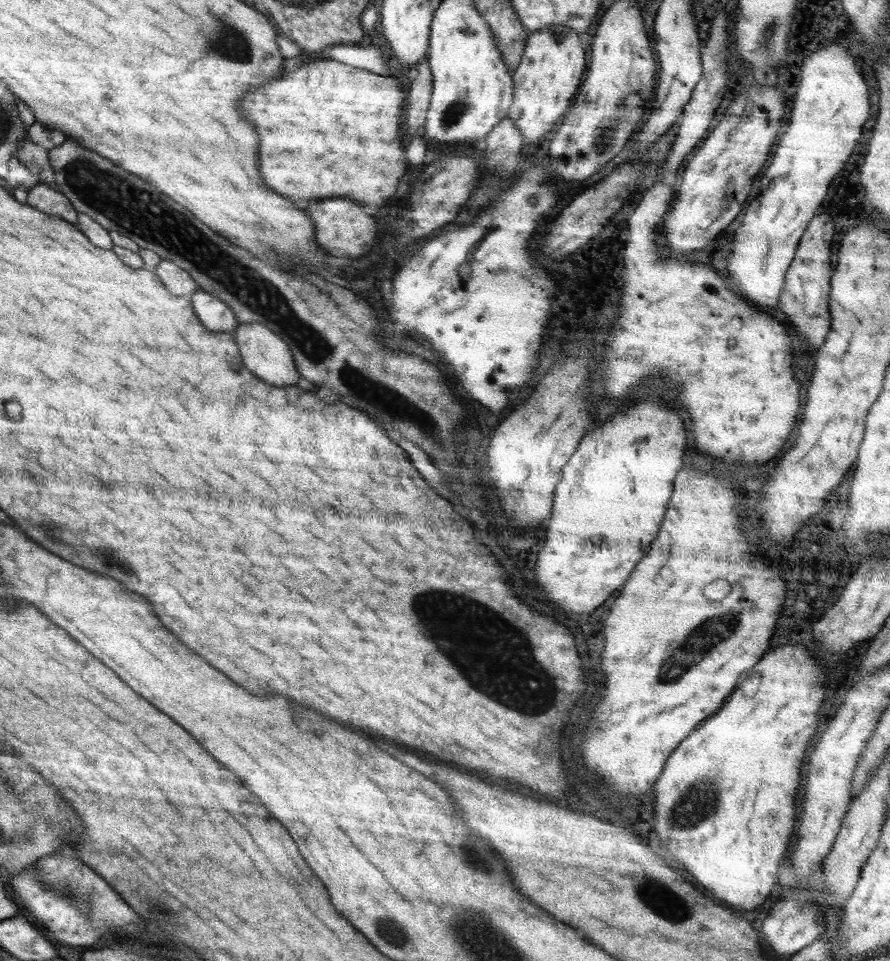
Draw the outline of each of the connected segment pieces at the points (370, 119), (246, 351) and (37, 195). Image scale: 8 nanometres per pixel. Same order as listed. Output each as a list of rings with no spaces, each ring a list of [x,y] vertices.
[[[322,58],[290,70],[288,74],[282,72],[274,82],[250,88],[250,92],[240,98],[238,106],[258,134],[258,170],[268,188],[280,196],[288,196],[294,204],[298,200],[308,202],[332,196],[380,204],[396,192],[398,178],[406,172],[398,122],[402,100],[404,96],[396,77],[384,78],[362,68],[356,68],[354,74],[352,66]]]
[[[239,323],[236,327],[236,344],[238,350],[244,358],[244,366],[260,376],[262,380],[276,386],[284,386],[284,384],[296,385],[301,377],[295,369],[292,351],[288,343],[284,342],[279,336],[276,336],[269,328],[260,323]]]
[[[38,183],[28,192],[28,204],[36,204],[36,208],[42,212],[56,214],[64,220],[70,220],[72,224],[78,223],[78,210],[58,188]]]

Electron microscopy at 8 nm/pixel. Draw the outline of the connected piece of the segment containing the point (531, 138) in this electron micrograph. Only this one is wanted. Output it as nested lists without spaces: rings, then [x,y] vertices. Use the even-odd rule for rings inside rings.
[[[552,24],[527,36],[522,60],[512,75],[514,98],[507,112],[522,136],[524,147],[539,142],[554,124],[562,121],[585,78],[584,72],[584,49],[574,30],[564,24]]]

